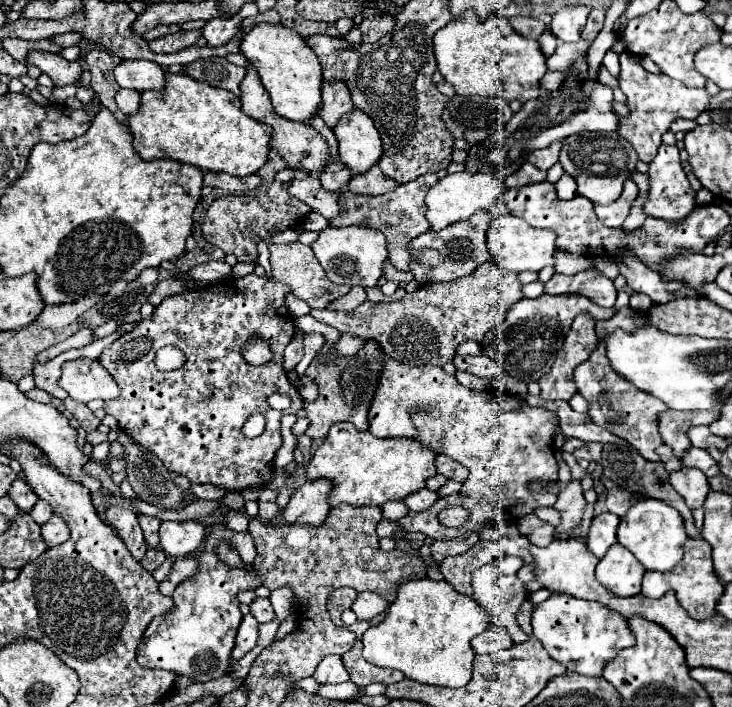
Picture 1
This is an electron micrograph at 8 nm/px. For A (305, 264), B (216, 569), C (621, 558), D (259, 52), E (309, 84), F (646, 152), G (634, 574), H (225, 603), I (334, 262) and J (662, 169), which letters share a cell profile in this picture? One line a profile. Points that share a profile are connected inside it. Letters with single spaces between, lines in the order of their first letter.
A
B H
C G
D E
F
I
J

